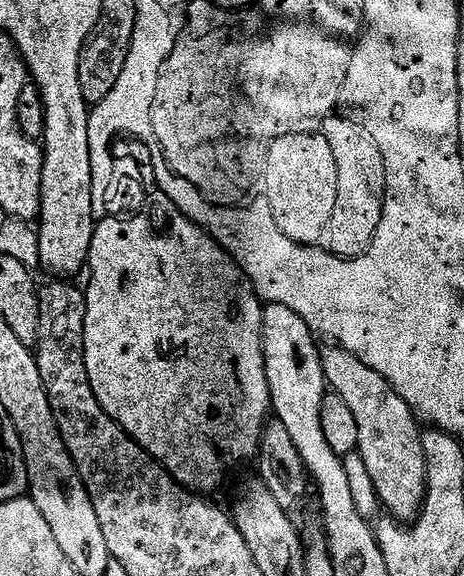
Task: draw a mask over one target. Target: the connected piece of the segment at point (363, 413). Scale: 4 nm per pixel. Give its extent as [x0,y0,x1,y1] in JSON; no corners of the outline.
[321,344,429,524]

